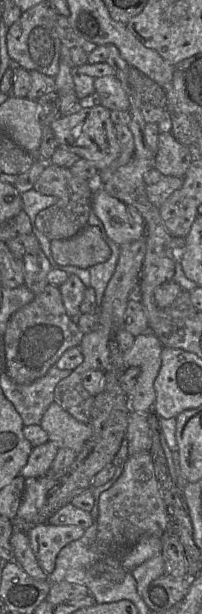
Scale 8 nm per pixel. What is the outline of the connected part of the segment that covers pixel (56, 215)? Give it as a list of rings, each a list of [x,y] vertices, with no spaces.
[[[46,163],[33,189],[40,194],[57,197],[57,202],[37,214],[35,219],[37,229],[51,241],[70,239],[78,234],[88,225],[92,210],[92,197],[95,192],[94,182],[73,175],[70,168]]]

